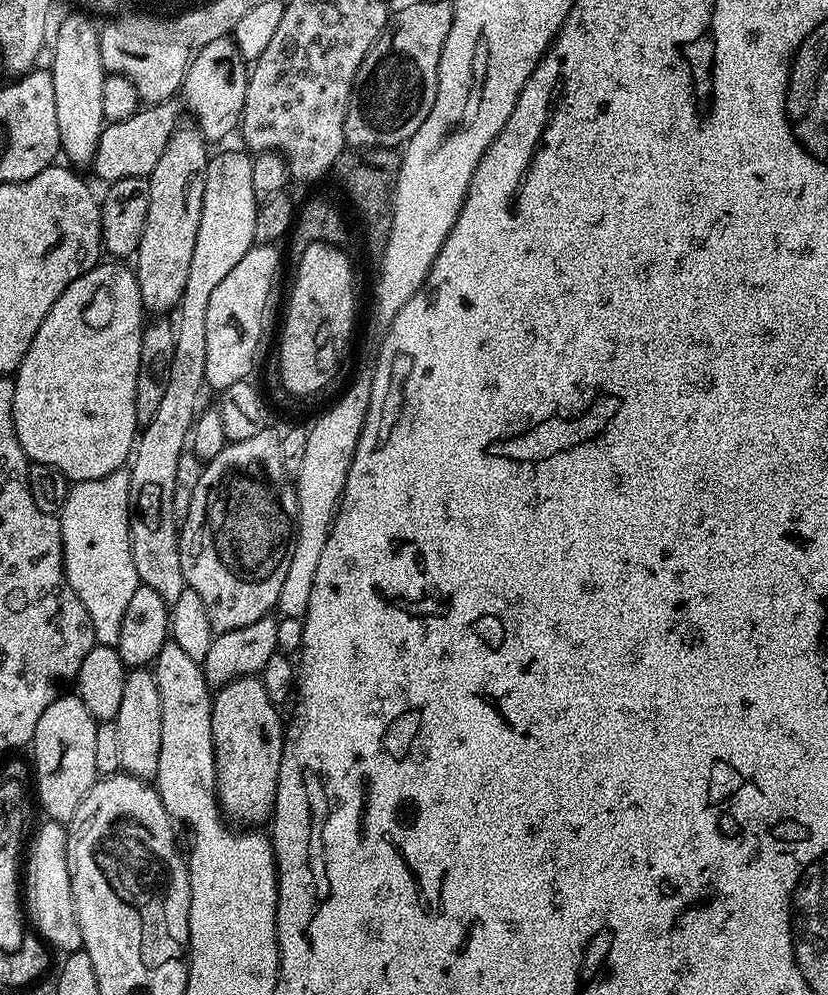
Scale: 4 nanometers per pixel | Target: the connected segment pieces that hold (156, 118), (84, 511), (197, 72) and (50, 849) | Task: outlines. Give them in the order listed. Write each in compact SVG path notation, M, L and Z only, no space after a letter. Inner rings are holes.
M144 106L129 120L111 121L100 135L90 165L91 171L96 171L97 178L104 180L103 182L121 180L127 176L148 177L154 166L158 166L158 158L162 158L162 150L177 124L178 120L172 117L168 106Z
M121 470L106 474L106 478L81 480L73 483L68 497L58 513L62 546L64 547L64 573L69 586L78 594L86 614L90 614L90 623L96 631L96 644L115 645L122 630L122 614L134 590L139 588L141 580L134 568L133 553L130 550L130 522L128 521L128 499L130 498L130 471Z
M231 38L210 42L189 59L182 97L185 106L196 115L195 127L199 128L205 141L220 140L237 131L246 102L249 71L249 65L236 49L236 41Z
M44 822L36 832L36 837L27 845L26 863L22 872L22 904L27 919L41 940L53 949L61 948L61 953L81 951L82 930L78 926L76 907L72 901L72 883L68 869L68 833L60 822Z

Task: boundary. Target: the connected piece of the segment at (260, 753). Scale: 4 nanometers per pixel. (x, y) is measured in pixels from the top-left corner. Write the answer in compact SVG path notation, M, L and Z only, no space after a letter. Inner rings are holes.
M259 675L240 676L217 692L220 693L212 696L216 801L220 803L221 813L233 825L267 825L276 808L278 770L284 749L286 724L280 721L281 709L266 694L266 686Z

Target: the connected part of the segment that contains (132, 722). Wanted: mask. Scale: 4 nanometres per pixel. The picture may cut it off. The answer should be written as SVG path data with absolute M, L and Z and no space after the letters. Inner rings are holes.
M147 667L131 669L124 677L124 693L122 694L122 706L118 706L118 714L115 721L118 726L118 754L122 757L122 769L127 775L136 776L139 780L151 781L155 777L158 770L158 762L160 761L160 751L162 750L162 702L158 698L158 686L156 685L156 677Z

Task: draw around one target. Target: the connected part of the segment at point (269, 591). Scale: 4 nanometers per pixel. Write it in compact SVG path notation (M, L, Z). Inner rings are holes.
M272 430L225 443L224 449L204 464L198 486L194 486L194 498L190 498L190 514L179 529L180 556L185 585L202 598L213 633L250 626L250 622L265 619L271 613L268 611L276 608L290 558L294 558L297 518L296 486L286 466L282 466L280 436Z

